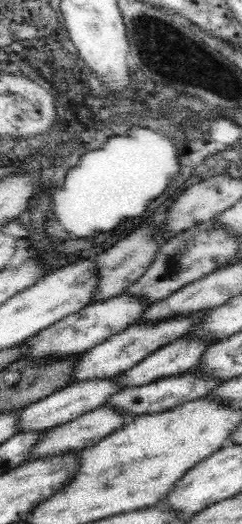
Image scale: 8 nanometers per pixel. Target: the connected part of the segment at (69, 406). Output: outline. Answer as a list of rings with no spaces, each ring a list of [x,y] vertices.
[[[117,374],[113,378],[95,378],[95,380],[81,380],[69,382],[61,390],[38,400],[37,402],[26,405],[21,414],[18,430],[45,430],[45,428],[55,429],[65,422],[73,420],[75,417],[82,416],[91,410],[96,410],[99,406],[106,404],[114,394],[117,394],[122,388],[120,378],[122,375]]]

